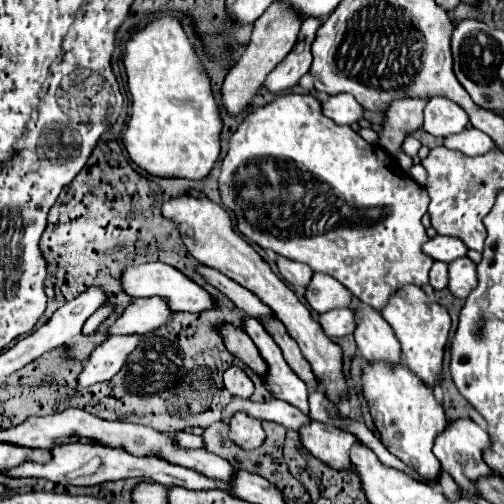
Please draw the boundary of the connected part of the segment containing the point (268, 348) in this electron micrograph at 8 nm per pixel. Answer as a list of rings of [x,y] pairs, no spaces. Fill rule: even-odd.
[[[243,316],[243,330],[247,332],[247,336],[255,342],[255,346],[259,348],[259,354],[263,356],[263,360],[269,364],[269,372],[265,376],[265,384],[267,390],[279,398],[279,400],[287,400],[289,404],[301,408],[305,414],[309,412],[309,404],[307,404],[307,386],[303,380],[299,380],[287,366],[281,348],[275,344],[275,340],[269,336],[269,332],[265,332],[265,326],[257,320],[257,318],[249,318]]]

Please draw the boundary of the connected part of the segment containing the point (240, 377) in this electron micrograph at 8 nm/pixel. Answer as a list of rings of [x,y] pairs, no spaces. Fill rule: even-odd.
[[[229,366],[223,374],[223,382],[225,382],[225,388],[235,396],[249,398],[253,394],[253,382],[239,366]]]

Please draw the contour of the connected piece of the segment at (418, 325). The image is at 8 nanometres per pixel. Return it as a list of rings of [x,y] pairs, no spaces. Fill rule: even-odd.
[[[405,286],[401,292],[397,290],[389,304],[383,308],[383,318],[391,324],[397,340],[401,342],[401,350],[405,356],[407,368],[419,376],[425,384],[435,388],[439,384],[443,372],[443,358],[445,358],[445,344],[449,340],[451,318],[449,312],[439,306],[437,302],[427,302],[427,294],[417,286]]]

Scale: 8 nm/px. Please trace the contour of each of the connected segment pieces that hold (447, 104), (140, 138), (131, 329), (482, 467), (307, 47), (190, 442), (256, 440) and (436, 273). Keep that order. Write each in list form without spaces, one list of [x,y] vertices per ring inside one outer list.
[[[447,98],[427,100],[423,114],[425,114],[423,128],[433,136],[445,138],[449,134],[457,134],[457,132],[465,130],[467,124],[469,124],[465,110],[459,104],[447,100]]]
[[[171,16],[151,20],[145,28],[135,32],[133,38],[127,42],[123,62],[127,68],[127,84],[133,98],[131,120],[123,134],[123,144],[129,158],[139,168],[155,176],[181,176],[193,180],[207,176],[209,170],[213,168],[213,162],[219,156],[221,116],[219,116],[219,106],[211,96],[209,78],[203,72],[195,48],[187,40],[179,20]]]
[[[161,296],[137,298],[131,306],[117,318],[117,322],[109,328],[109,334],[147,334],[167,324],[175,312],[169,308],[169,302]]]
[[[467,418],[451,422],[447,426],[447,430],[441,436],[437,436],[437,440],[435,440],[433,454],[439,458],[443,470],[447,474],[451,474],[453,480],[457,482],[457,486],[463,488],[471,498],[481,498],[481,494],[477,492],[477,480],[481,476],[493,476],[495,474],[483,460],[483,452],[489,448],[489,444],[491,444],[489,434],[481,426],[477,426],[473,420],[467,420]]]
[[[307,18],[301,24],[297,44],[285,56],[285,60],[273,72],[269,72],[269,76],[265,78],[267,92],[271,92],[271,94],[285,92],[285,90],[293,88],[305,72],[309,72],[309,66],[311,66],[311,42],[315,40],[315,34],[317,34],[319,26],[321,26],[321,22],[315,20],[315,18]]]
[[[173,432],[173,438],[175,438],[177,444],[181,444],[183,448],[205,448],[203,436],[191,436],[189,432]]]
[[[235,412],[229,420],[229,438],[239,444],[241,448],[245,450],[251,450],[251,448],[257,448],[263,444],[265,440],[265,432],[261,428],[261,422],[259,420],[253,420],[251,416],[245,416],[243,412]]]
[[[435,260],[433,266],[431,266],[431,272],[429,272],[429,284],[435,288],[435,290],[443,290],[447,286],[447,278],[449,278],[449,270],[447,270],[449,264],[441,264],[441,260]]]

